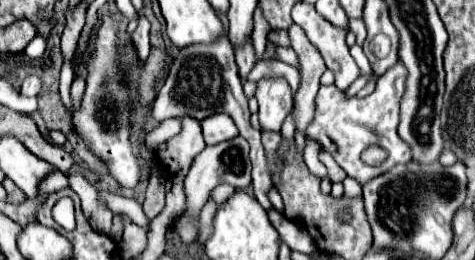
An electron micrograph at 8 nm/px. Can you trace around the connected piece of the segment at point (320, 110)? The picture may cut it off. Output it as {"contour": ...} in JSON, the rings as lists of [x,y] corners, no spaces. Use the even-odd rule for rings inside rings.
{"contour":[[[396,63],[386,75],[382,75],[376,81],[374,93],[370,93],[364,99],[358,99],[358,97],[346,99],[344,93],[336,89],[336,85],[322,85],[316,95],[316,113],[314,113],[312,125],[308,125],[308,137],[318,141],[334,157],[334,161],[350,177],[358,179],[362,185],[370,181],[372,177],[388,171],[396,163],[408,163],[412,159],[412,151],[408,149],[408,143],[402,141],[398,135],[398,121],[400,121],[398,111],[400,111],[400,99],[406,89],[406,75],[408,71],[404,69],[404,65]],[[370,145],[378,145],[386,149],[388,157],[384,163],[376,167],[362,163],[360,155]],[[328,147],[334,147],[334,149],[328,149]]]}

